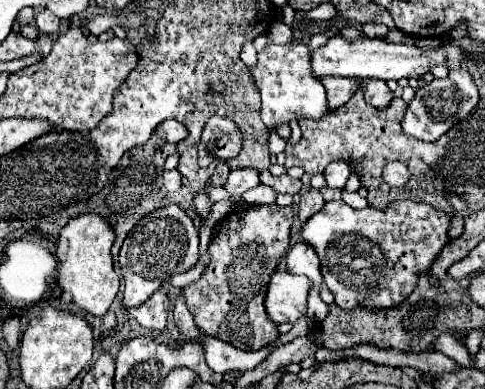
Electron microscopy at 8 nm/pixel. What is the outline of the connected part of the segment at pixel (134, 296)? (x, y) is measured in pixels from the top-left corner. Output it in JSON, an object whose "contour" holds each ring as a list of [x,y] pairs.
{"contour":[[[177,199],[165,201],[161,207],[153,209],[153,213],[145,213],[137,227],[129,233],[123,241],[119,253],[119,267],[125,279],[123,291],[123,305],[125,307],[139,307],[143,305],[149,295],[163,287],[163,283],[173,275],[193,267],[199,259],[199,233],[185,213],[185,207]]]}

